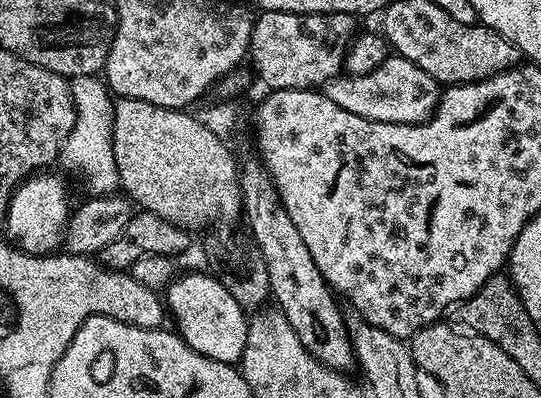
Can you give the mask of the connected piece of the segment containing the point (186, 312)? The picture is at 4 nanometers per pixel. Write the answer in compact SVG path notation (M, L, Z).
M185 273L174 276L169 288L164 290L163 301L168 316L173 317L176 332L199 355L219 363L236 366L247 347L249 317L241 304L223 287L220 276L209 273Z

